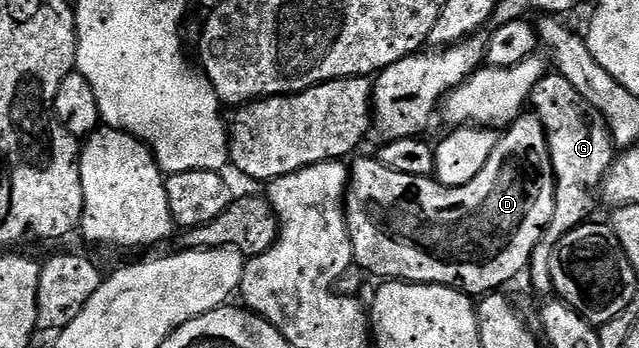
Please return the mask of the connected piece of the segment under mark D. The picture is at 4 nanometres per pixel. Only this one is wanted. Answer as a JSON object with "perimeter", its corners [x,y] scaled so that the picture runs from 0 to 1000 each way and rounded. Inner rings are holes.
{"perimeter":[[[837,325],[815,328],[814,339],[795,356],[792,374],[778,397],[773,440],[767,440],[767,463],[754,474],[754,497],[742,509],[742,520],[729,520],[721,537],[693,537],[681,511],[668,503],[643,503],[623,497],[595,468],[593,454],[563,457],[548,480],[545,546],[538,566],[538,624],[545,632],[545,678],[551,695],[551,739],[554,756],[563,764],[577,793],[590,790],[595,807],[631,807],[635,813],[678,813],[693,825],[707,825],[725,836],[734,853],[756,853],[765,842],[789,830],[800,802],[818,793],[833,747],[842,693],[848,693],[851,664],[867,624],[867,566],[870,563],[870,511],[861,463],[858,425],[858,382],[851,374],[848,348]]]}

